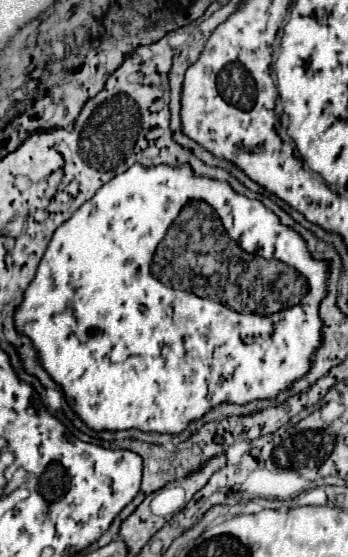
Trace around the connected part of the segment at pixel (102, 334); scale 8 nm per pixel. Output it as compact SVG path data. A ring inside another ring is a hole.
M140 164L130 166L126 172L118 174L116 178L112 178L110 182L106 182L92 200L84 202L72 216L72 220L64 222L52 236L42 262L38 266L38 272L32 280L32 284L26 288L24 292L24 304L20 304L20 308L16 310L16 328L20 332L24 332L26 336L32 338L32 342L36 344L36 350L40 352L40 360L42 366L46 368L46 372L54 378L56 384L62 386L66 400L72 404L72 408L76 410L76 414L92 428L92 430L130 430L130 428L138 428L144 432L162 432L162 434L180 434L190 420L202 418L210 408L218 406L220 402L236 402L236 404L246 404L250 400L256 398L274 398L278 392L286 390L296 378L304 376L310 368L310 358L312 352L320 346L320 318L318 318L318 304L326 292L326 262L318 262L310 256L306 242L288 226L282 226L278 216L268 210L262 202L256 199L246 198L242 194L236 194L228 182L218 182L212 178L198 178L192 174L192 170L188 166L180 166L180 168L172 168L172 166L152 166L152 168L144 168ZM188 200L206 200L212 208L216 208L218 216L226 230L227 234L232 236L242 250L246 250L249 254L258 254L258 256L272 256L276 260L284 260L284 264L292 264L292 268L296 268L308 282L308 292L300 300L300 304L286 308L284 312L276 312L272 315L244 316L243 313L230 310L230 308L220 308L220 304L212 304L212 300L208 298L200 298L192 296L192 292L181 291L173 287L160 284L157 278L154 278L149 267L152 263L153 255L162 238L164 238L168 224L172 224L172 220L176 220L180 208L188 202Z

